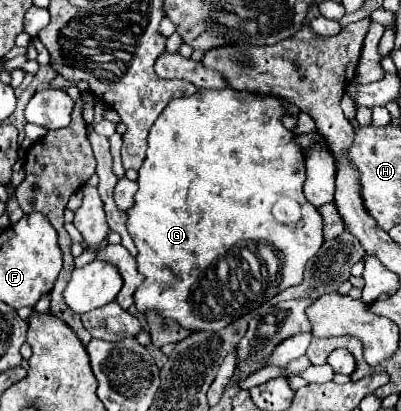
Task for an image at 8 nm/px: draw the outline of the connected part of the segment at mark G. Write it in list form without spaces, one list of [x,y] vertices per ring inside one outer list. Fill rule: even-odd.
[[[198,89],[192,97],[176,97],[176,101],[170,101],[170,105],[160,113],[160,117],[156,119],[156,123],[152,125],[150,133],[148,133],[148,151],[146,151],[146,159],[142,163],[142,167],[138,169],[138,193],[134,197],[134,205],[132,209],[128,209],[128,221],[126,221],[126,229],[132,235],[138,255],[136,255],[136,265],[138,265],[138,273],[144,275],[142,285],[136,289],[134,293],[134,303],[138,313],[158,313],[164,319],[174,319],[176,323],[180,323],[184,329],[190,331],[220,331],[224,327],[228,327],[230,323],[234,323],[236,319],[252,313],[254,309],[258,309],[266,299],[270,299],[272,295],[294,287],[300,283],[300,279],[304,277],[304,269],[306,263],[318,253],[320,245],[324,243],[322,237],[322,217],[318,213],[318,207],[314,207],[302,193],[302,185],[304,185],[304,157],[300,157],[300,149],[296,149],[296,135],[286,131],[286,127],[282,125],[282,117],[288,115],[288,109],[284,109],[284,99],[278,99],[274,95],[256,95],[256,93],[248,93],[248,91],[238,91],[238,89]],[[248,241],[266,241],[272,243],[274,249],[280,251],[280,259],[282,259],[282,269],[280,269],[280,283],[278,285],[268,285],[264,287],[264,283],[260,283],[248,269],[248,263],[240,257],[232,257],[232,253],[236,253],[236,249],[242,249],[242,245],[248,245]]]

